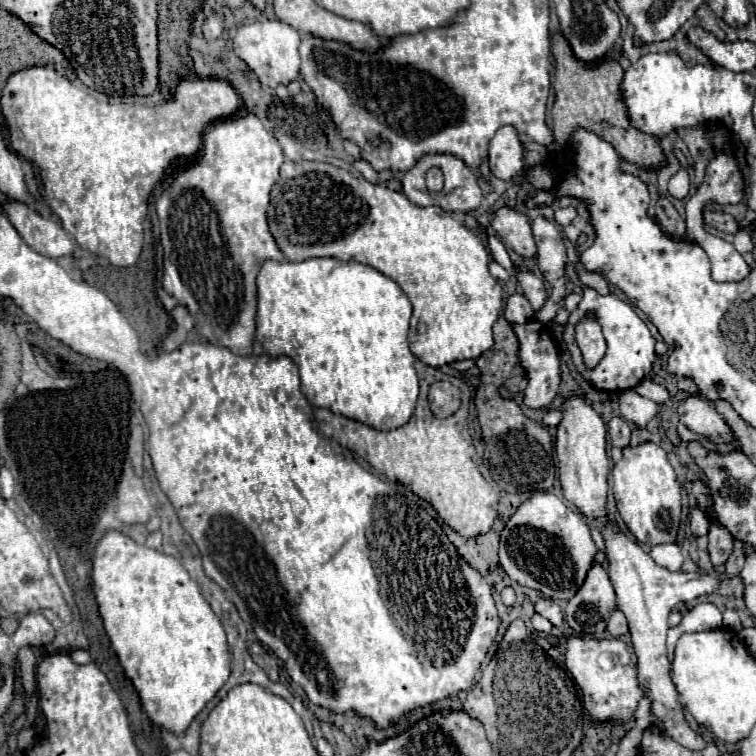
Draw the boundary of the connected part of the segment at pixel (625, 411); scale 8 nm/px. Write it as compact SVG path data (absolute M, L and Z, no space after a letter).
M630 390L620 396L620 412L628 422L634 422L636 426L646 426L646 422L656 416L658 404Z

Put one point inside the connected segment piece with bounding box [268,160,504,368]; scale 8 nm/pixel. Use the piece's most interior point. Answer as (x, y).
(316, 209)

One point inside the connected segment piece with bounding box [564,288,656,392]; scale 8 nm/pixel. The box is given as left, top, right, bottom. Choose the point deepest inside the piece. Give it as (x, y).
(630, 356)

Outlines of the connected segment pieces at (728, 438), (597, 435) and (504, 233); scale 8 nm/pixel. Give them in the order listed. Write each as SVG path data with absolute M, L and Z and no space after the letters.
M700 396L686 398L678 406L678 416L684 426L688 426L692 432L698 432L700 436L708 438L714 444L732 444L736 440L730 426L716 412L716 408Z
M570 398L564 402L564 418L558 424L556 434L558 478L566 500L578 508L578 512L590 520L608 516L608 456L606 456L606 426L602 418L582 398Z
M502 206L494 212L494 218L490 224L498 232L506 248L512 248L516 254L524 258L536 256L536 246L534 246L534 238L532 238L532 230L526 214L518 212L516 208Z

